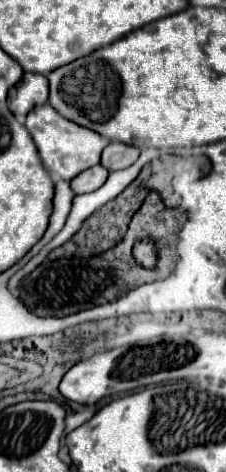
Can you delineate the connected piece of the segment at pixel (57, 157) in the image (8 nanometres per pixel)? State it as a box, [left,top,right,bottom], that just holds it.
[27,104,109,180]

